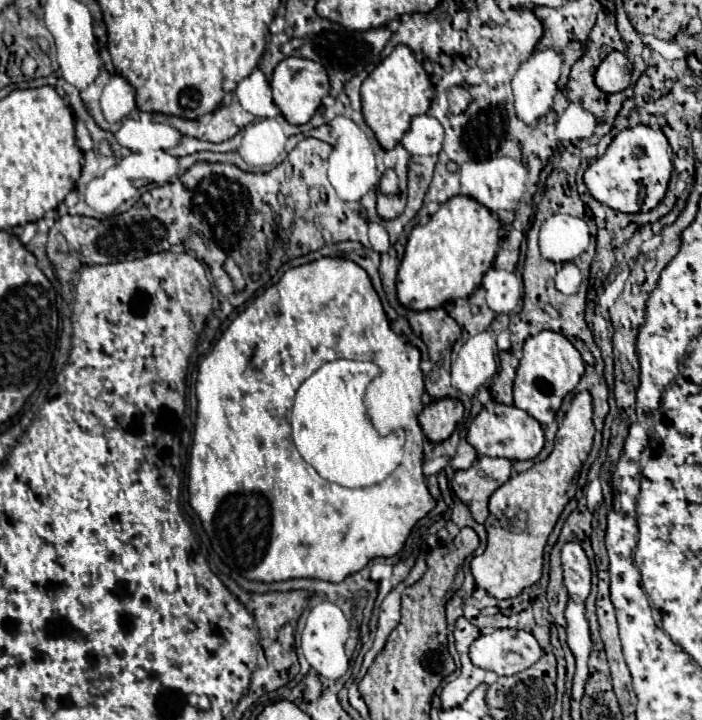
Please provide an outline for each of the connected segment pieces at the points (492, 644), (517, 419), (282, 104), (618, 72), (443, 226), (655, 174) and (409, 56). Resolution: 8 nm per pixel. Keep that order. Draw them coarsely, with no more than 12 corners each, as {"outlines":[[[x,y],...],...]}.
{"outlines":[[[496,629],[470,645],[484,671],[516,675],[540,659],[534,635]],[[514,405],[484,407],[468,429],[478,455],[534,459],[536,419]],[[280,61],[270,87],[292,125],[308,123],[330,83],[324,67]],[[612,51],[596,69],[596,87],[618,93],[630,85],[624,53]],[[458,195],[416,225],[396,291],[412,311],[468,297],[500,221]],[[660,129],[620,131],[586,169],[596,201],[654,209],[672,161]],[[406,45],[364,79],[362,117],[390,151],[434,85]]]}

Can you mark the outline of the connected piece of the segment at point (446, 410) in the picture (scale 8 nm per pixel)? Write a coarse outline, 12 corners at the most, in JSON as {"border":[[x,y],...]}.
{"border":[[438,399],[424,407],[418,423],[438,445],[454,433],[464,407]]}

